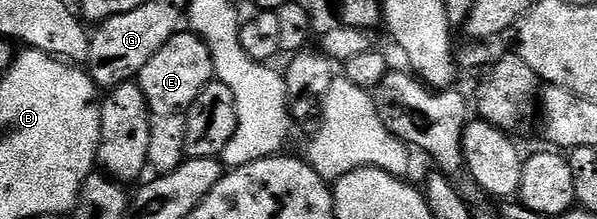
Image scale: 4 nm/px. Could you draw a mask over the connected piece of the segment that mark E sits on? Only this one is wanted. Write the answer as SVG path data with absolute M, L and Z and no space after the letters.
M189 30L177 32L156 54L144 70L136 77L137 84L148 98L152 142L148 146L149 167L155 173L165 174L176 170L187 159L186 154L186 115L201 94L202 88L215 79L214 63L210 47L199 36Z

